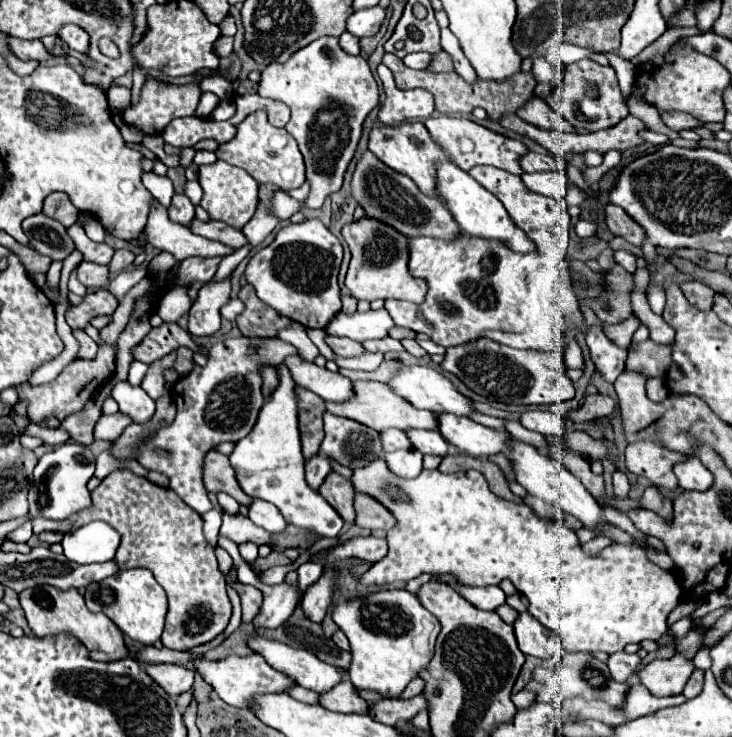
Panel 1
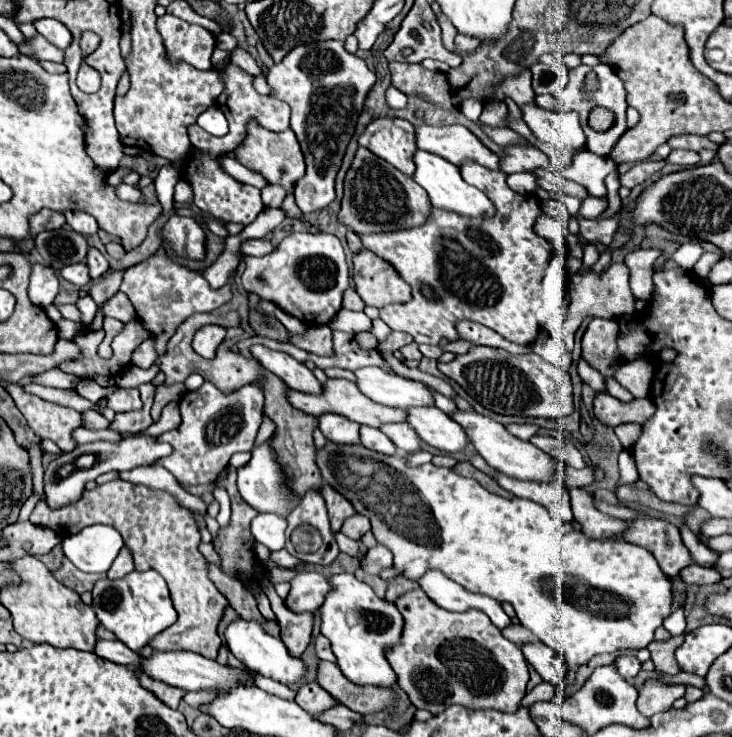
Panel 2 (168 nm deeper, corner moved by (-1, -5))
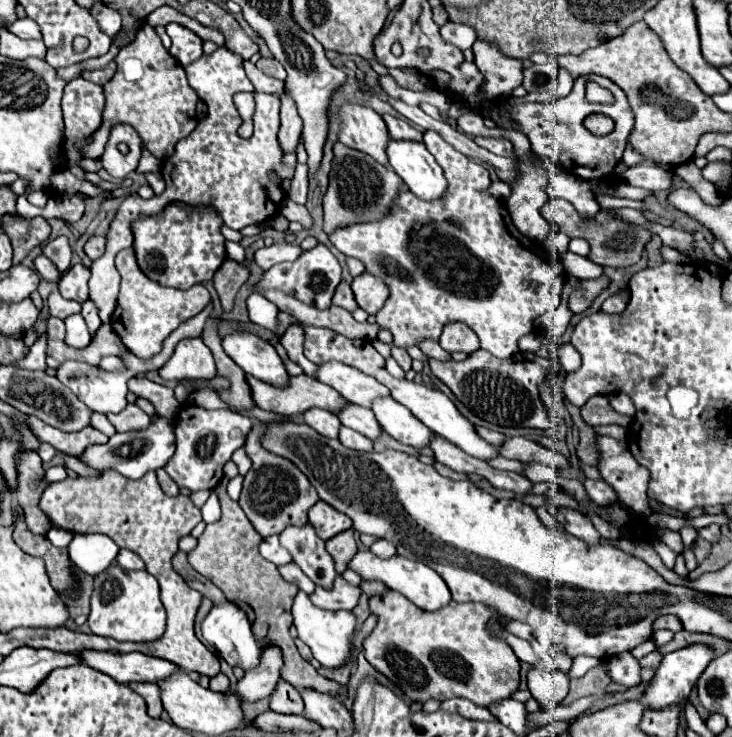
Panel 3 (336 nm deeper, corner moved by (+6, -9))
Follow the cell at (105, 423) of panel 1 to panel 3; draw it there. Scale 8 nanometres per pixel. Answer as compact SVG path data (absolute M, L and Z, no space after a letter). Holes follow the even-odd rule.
M128 403L128 407L116 415L108 415L108 421L116 427L116 431L140 431L144 427L148 427L150 417L136 405L136 403Z

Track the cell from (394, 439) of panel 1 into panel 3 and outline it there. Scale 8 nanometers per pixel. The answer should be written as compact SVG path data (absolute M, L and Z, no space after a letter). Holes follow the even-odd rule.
M340 427L340 435L338 441L348 447L348 449L356 449L356 451L374 451L374 443L368 441L364 435L348 429L348 427Z

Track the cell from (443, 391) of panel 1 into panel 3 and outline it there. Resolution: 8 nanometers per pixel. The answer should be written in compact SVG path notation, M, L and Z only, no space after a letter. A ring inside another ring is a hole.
M322 363L318 367L316 379L322 383L334 387L342 397L346 397L352 403L360 403L362 407L372 407L372 399L390 397L388 389L372 379L370 375L364 375L362 371L348 367L344 363Z

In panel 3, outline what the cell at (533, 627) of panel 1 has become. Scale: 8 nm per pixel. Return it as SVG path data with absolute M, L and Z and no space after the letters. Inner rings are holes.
M530 667L528 689L544 709L556 709L568 693L568 677L566 673Z

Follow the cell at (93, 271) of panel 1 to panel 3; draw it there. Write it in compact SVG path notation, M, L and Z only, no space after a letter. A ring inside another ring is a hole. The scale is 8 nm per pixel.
M40 255L40 257L34 259L34 265L36 265L36 271L38 271L44 279L48 279L48 281L52 281L52 283L60 283L62 273L56 271L56 265L54 265L50 259L46 259L44 255Z

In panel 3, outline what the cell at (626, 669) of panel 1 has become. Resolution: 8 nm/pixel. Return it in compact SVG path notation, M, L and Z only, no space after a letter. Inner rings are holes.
M632 653L614 655L608 659L608 669L614 683L620 683L624 687L634 687L640 683L640 663L632 657Z

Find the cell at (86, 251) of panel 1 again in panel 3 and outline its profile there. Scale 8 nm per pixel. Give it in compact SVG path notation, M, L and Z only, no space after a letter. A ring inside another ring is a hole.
M78 263L66 271L58 287L66 299L76 299L82 303L88 299L88 281L90 281L90 269L84 263Z

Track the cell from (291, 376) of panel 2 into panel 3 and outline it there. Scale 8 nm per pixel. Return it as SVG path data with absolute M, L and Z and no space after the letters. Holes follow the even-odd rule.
M232 331L222 339L222 347L248 375L272 383L274 387L284 387L284 383L288 383L290 375L280 355L264 339L252 333Z

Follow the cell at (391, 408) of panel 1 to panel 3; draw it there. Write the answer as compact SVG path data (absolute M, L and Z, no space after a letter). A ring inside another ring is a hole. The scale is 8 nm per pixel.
M246 375L248 379L248 385L252 389L252 397L256 401L256 405L260 409L266 409L266 411L274 411L274 413L280 413L280 415L302 415L304 411L308 409L314 409L314 407L320 407L320 409L326 409L330 413L340 413L340 407L346 407L348 405L348 399L344 399L342 395L338 395L336 389L320 383L318 379L314 377L308 377L308 375L298 375L298 377L290 377L290 383L288 387L280 389L280 387L272 387L268 383L262 383L260 379L254 379L252 375Z

